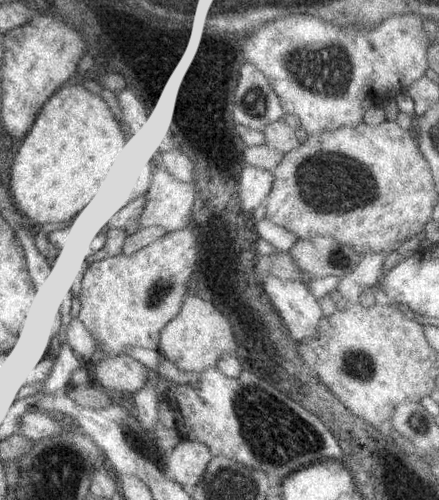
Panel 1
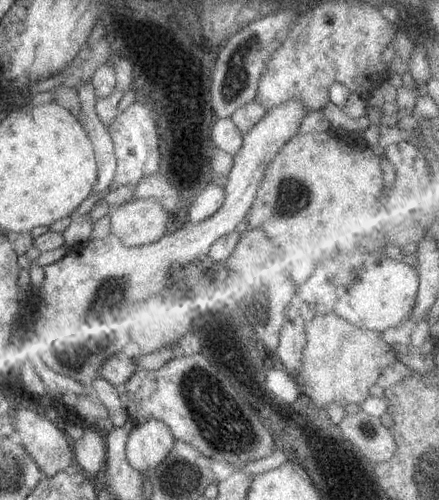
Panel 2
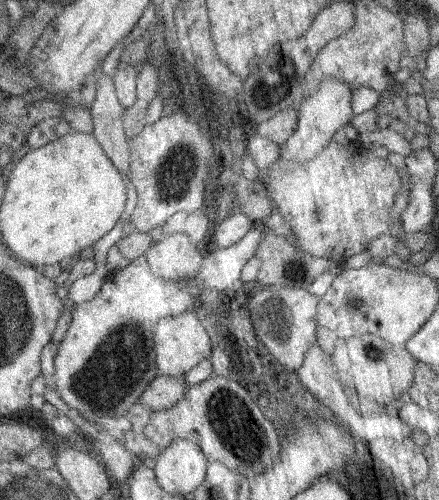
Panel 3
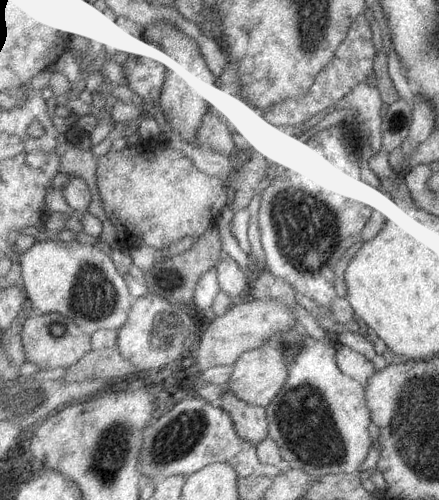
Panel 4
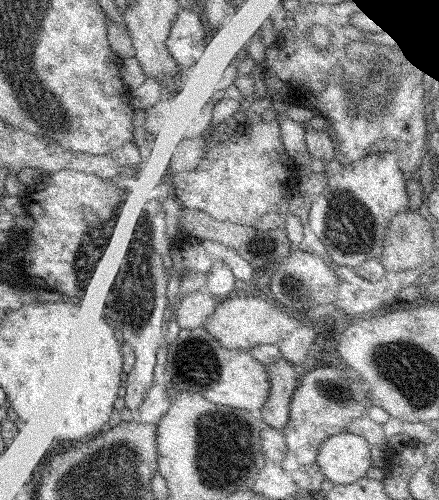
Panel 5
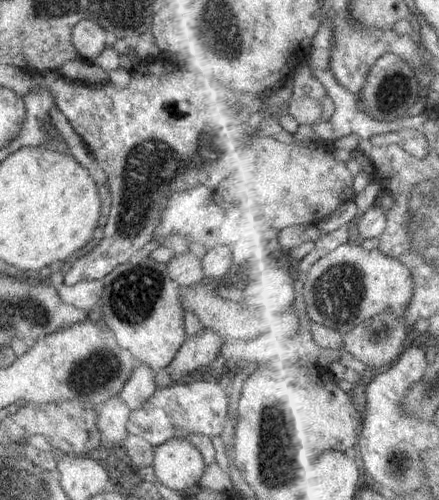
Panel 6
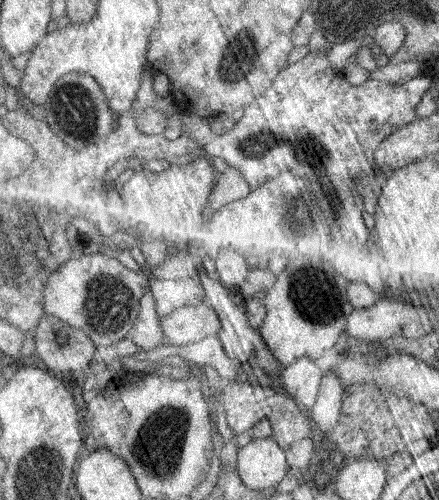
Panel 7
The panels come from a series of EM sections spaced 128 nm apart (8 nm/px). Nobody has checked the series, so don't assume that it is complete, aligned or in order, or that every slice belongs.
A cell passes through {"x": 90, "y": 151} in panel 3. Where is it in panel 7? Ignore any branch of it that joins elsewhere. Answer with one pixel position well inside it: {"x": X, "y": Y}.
{"x": 431, "y": 218}

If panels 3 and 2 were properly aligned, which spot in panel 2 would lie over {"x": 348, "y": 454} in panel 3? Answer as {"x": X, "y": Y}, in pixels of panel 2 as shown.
{"x": 315, "y": 434}

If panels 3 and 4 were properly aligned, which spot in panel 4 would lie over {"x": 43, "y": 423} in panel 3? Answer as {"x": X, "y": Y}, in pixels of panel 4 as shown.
{"x": 351, "y": 499}

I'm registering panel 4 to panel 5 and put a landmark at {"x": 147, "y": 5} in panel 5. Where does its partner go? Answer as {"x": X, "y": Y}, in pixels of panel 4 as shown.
{"x": 169, "y": 12}

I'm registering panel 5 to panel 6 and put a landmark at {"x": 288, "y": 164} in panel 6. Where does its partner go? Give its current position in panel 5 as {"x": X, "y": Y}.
{"x": 214, "y": 174}

